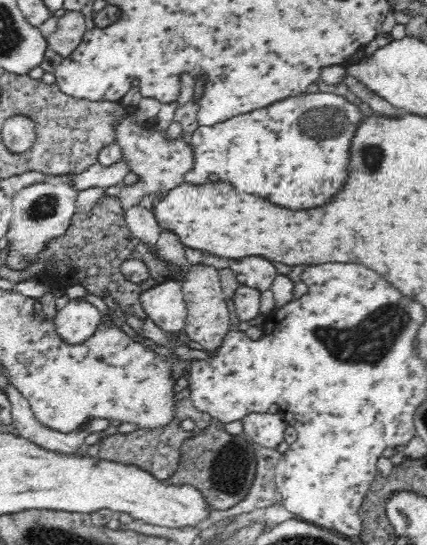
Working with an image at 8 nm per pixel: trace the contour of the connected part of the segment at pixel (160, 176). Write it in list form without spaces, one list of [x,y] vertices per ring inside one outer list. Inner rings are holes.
[[[132,119],[124,121],[118,129],[116,141],[125,148],[125,157],[132,164],[132,171],[140,176],[140,181],[132,185],[121,185],[119,193],[122,199],[122,207],[126,209],[132,204],[138,203],[145,194],[154,196],[159,192],[160,195],[166,190],[172,189],[185,180],[185,175],[190,172],[195,165],[194,150],[182,137],[174,140],[168,140],[166,133],[152,133],[150,135],[130,135],[130,133],[144,133],[144,127],[138,127],[133,124]]]

